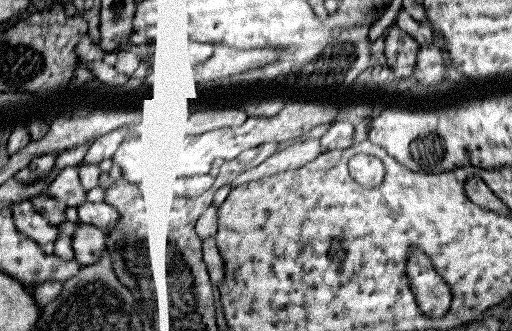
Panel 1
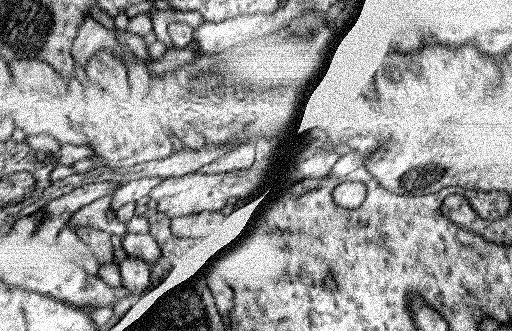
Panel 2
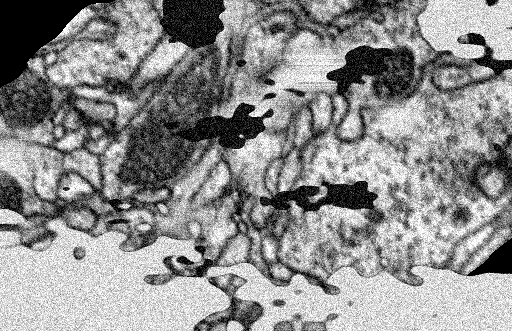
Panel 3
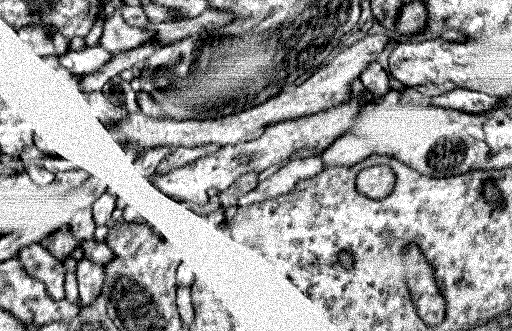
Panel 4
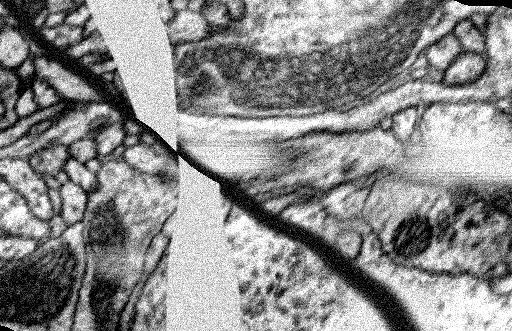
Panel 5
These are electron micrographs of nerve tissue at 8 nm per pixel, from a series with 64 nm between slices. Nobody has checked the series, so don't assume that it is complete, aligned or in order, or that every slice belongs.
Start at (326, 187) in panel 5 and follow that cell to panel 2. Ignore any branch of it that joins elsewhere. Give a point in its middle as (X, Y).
(191, 193)

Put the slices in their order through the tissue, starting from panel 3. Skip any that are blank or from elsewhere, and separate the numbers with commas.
3, 2, 1, 4, 5

